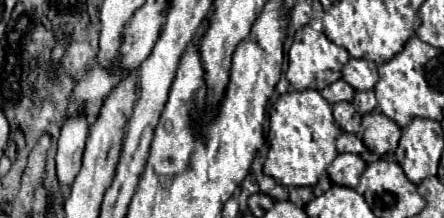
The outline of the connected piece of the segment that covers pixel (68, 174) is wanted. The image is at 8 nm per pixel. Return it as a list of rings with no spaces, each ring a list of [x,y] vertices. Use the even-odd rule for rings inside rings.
[[[82,116],[64,120],[58,140],[56,174],[58,174],[58,182],[68,188],[72,186],[76,174],[80,172],[86,138],[88,138],[88,124],[84,122]]]

